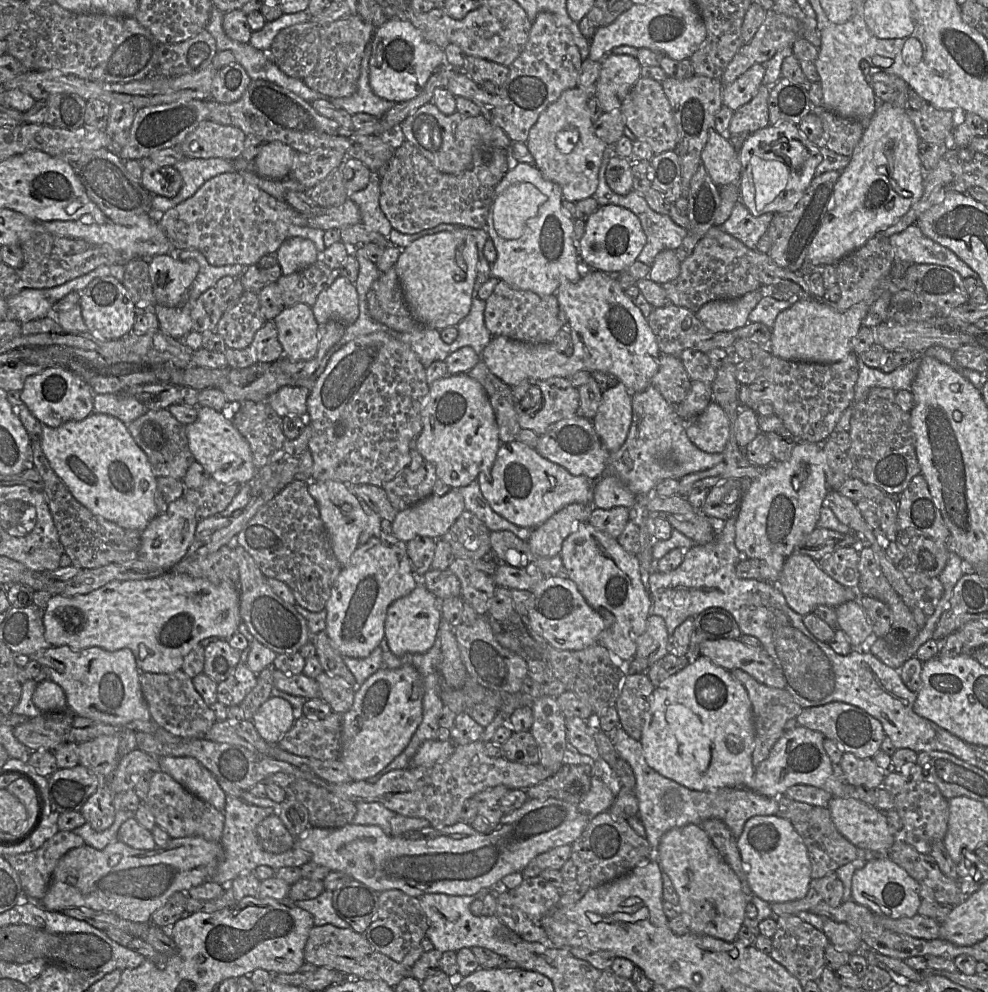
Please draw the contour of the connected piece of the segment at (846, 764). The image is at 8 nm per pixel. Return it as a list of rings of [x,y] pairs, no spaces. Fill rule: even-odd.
[[[843,753],[841,766],[848,784],[878,789],[883,786],[885,776],[871,758],[860,759],[851,753]]]

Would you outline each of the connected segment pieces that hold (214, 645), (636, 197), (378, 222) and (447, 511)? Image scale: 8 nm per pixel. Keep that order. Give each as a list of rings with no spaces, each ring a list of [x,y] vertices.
[[[217,639],[204,648],[203,674],[217,683],[229,678],[241,661],[240,651],[232,648],[227,640]]]
[[[606,147],[599,172],[598,172],[598,185],[593,195],[599,206],[603,205],[616,205],[630,210],[637,216],[640,221],[642,230],[646,235],[646,243],[637,257],[637,261],[651,265],[656,256],[663,250],[676,250],[682,243],[683,239],[687,236],[688,231],[681,226],[675,224],[669,216],[661,215],[653,211],[647,204],[643,194],[636,191],[631,191],[627,195],[619,195],[614,193],[608,186],[605,178],[605,171],[607,164],[612,156],[612,147]]]
[[[372,174],[368,185],[360,191],[349,193],[348,199],[358,206],[361,223],[388,238],[393,228],[380,208],[380,178],[381,175]]]
[[[450,489],[443,496],[432,494],[397,512],[391,522],[392,534],[404,543],[415,537],[440,539],[465,510],[462,495]]]

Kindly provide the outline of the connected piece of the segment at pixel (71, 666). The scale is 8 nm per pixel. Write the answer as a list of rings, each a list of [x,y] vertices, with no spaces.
[[[51,646],[29,657],[44,666],[49,672],[49,679],[64,690],[72,714],[115,727],[122,727],[133,720],[151,719],[141,690],[140,672],[130,649],[107,651],[90,647],[74,650],[69,646]]]

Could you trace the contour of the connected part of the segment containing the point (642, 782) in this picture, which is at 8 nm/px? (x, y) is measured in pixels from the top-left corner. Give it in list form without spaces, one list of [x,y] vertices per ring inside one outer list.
[[[618,727],[607,733],[619,755],[630,765],[636,780],[634,792],[638,802],[638,820],[629,817],[626,821],[640,837],[646,838],[652,849],[657,849],[662,836],[676,827],[699,825],[705,820],[719,819],[737,839],[750,818],[779,815],[777,799],[761,796],[746,788],[717,791],[688,789],[653,770],[645,761],[640,741],[630,737],[624,729]]]

